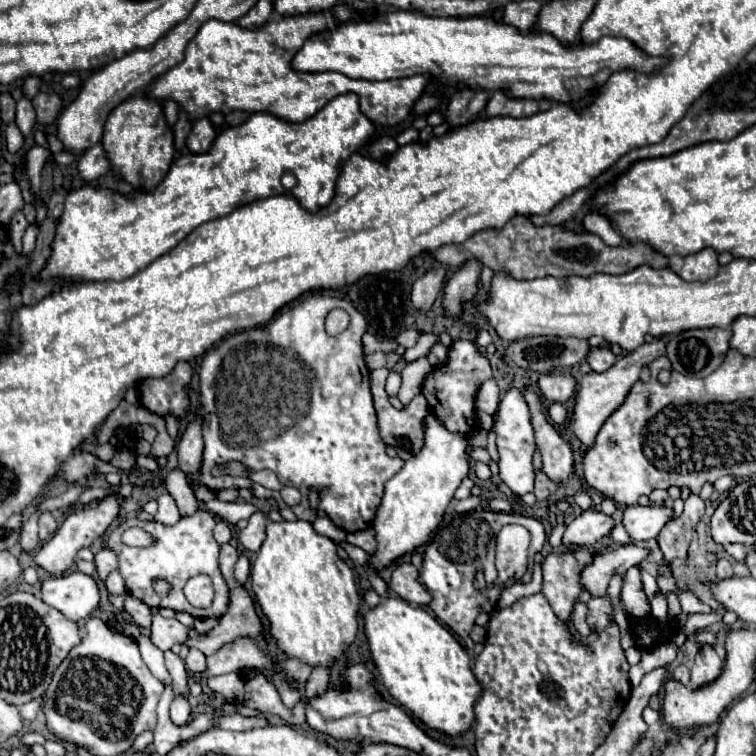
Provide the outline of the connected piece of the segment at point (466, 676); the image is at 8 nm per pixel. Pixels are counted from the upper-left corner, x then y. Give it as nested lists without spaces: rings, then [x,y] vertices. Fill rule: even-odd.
[[[384,598],[382,604],[366,612],[366,638],[370,644],[372,660],[380,672],[380,678],[388,692],[402,704],[406,710],[410,710],[420,722],[424,722],[430,730],[442,732],[450,738],[464,734],[474,724],[474,704],[480,698],[480,682],[476,680],[470,656],[460,646],[460,642],[426,610],[418,606],[410,606],[402,598]]]

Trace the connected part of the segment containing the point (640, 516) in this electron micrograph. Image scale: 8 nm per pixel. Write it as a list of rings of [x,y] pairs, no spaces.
[[[628,506],[624,508],[622,524],[628,532],[628,536],[638,542],[638,540],[650,540],[656,538],[658,532],[664,528],[664,524],[670,520],[672,510],[666,506]]]

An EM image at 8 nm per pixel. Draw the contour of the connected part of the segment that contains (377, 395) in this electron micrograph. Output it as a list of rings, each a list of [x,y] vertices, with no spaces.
[[[380,368],[372,370],[370,372],[370,384],[372,384],[372,396],[374,396],[374,408],[376,408],[376,414],[378,414],[378,428],[380,428],[380,436],[386,444],[394,446],[398,456],[402,460],[410,460],[416,452],[420,452],[420,448],[424,446],[424,432],[422,432],[422,420],[424,416],[428,414],[428,404],[426,404],[426,398],[422,394],[418,394],[410,404],[408,408],[404,410],[396,410],[390,402],[388,402],[388,394],[385,391],[385,384],[389,374],[387,368]]]

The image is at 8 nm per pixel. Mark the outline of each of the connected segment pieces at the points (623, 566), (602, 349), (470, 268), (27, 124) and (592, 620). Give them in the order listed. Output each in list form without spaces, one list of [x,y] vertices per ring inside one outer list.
[[[628,544],[612,552],[594,552],[592,564],[586,564],[580,572],[580,584],[590,594],[604,594],[614,574],[626,574],[630,566],[638,566],[648,556],[648,550]]]
[[[598,346],[598,348],[590,350],[586,362],[590,364],[590,368],[594,372],[604,372],[604,370],[608,370],[616,362],[616,356],[610,350],[610,346]]]
[[[470,260],[464,266],[460,266],[460,270],[454,272],[454,276],[448,280],[444,288],[444,306],[448,314],[452,316],[462,314],[462,302],[472,300],[472,296],[476,294],[476,282],[480,276],[480,268],[482,268],[480,262]]]
[[[22,96],[18,106],[16,106],[16,124],[18,124],[18,128],[22,130],[24,136],[30,134],[34,124],[36,124],[36,112],[32,108],[32,102],[26,96]]]
[[[608,594],[592,596],[588,602],[588,614],[586,614],[586,622],[590,630],[600,634],[604,628],[608,628],[608,624],[612,624],[612,620],[614,620],[614,606],[610,596]]]

